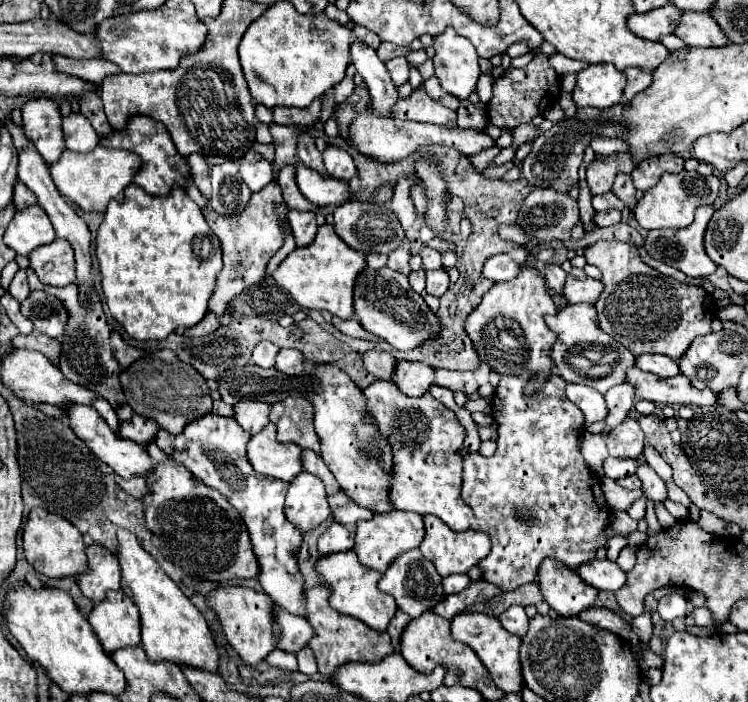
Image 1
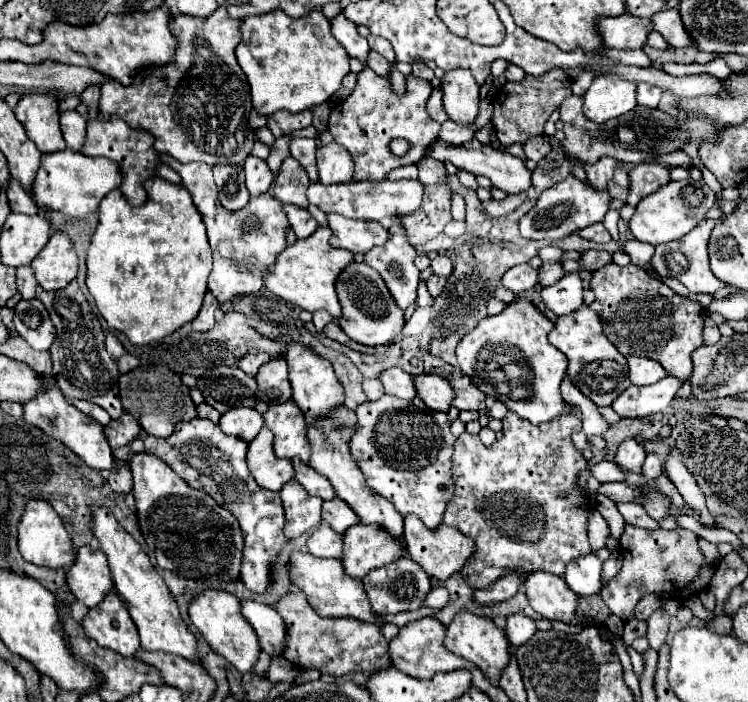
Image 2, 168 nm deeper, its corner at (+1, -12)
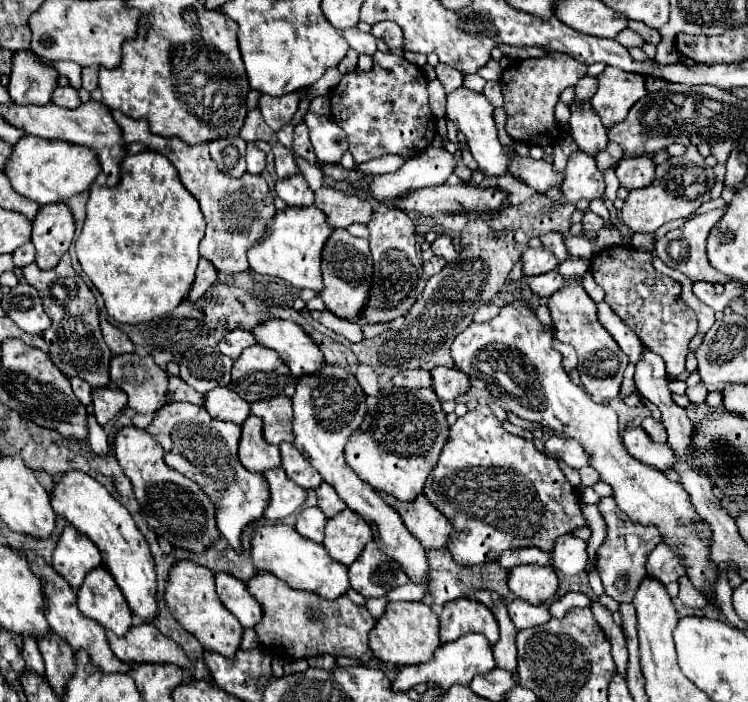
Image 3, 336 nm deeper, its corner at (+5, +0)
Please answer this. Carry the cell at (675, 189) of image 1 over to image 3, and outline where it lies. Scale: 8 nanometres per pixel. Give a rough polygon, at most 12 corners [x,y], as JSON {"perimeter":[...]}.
{"perimeter":[[696,146],[656,166],[620,210],[632,232],[686,218],[716,182]]}

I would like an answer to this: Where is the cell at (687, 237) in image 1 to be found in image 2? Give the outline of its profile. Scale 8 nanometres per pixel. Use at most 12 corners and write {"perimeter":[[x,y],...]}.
{"perimeter":[[702,220],[684,238],[658,244],[652,260],[664,278],[690,292],[724,284],[706,252],[718,220]]}

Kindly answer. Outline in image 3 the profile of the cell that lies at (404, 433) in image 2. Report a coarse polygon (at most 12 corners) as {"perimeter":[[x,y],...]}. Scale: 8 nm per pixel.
{"perimeter":[[432,388],[368,398],[346,462],[414,500],[448,438]]}

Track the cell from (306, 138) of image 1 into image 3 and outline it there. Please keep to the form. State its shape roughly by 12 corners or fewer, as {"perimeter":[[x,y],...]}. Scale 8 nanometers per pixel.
{"perimeter":[[306,124],[294,126],[294,152],[316,162]]}

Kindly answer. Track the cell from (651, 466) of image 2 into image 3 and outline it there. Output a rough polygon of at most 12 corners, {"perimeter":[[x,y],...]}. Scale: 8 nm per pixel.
{"perimeter":[[652,416],[642,420],[642,428],[654,442],[666,442],[666,428]]}

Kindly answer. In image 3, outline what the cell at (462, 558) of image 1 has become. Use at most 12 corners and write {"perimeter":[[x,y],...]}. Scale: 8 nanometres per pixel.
{"perimeter":[[424,494],[394,506],[404,526],[426,550],[444,548],[452,524]]}

